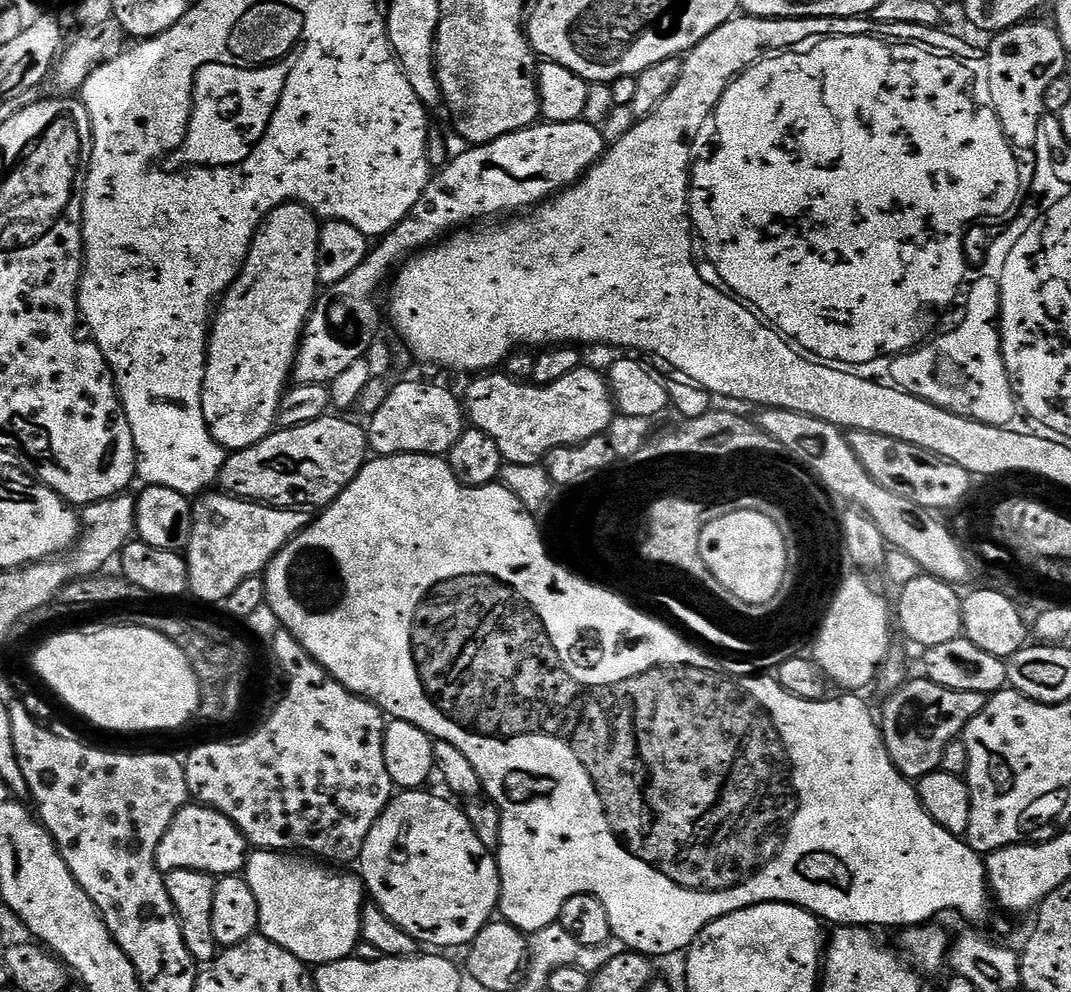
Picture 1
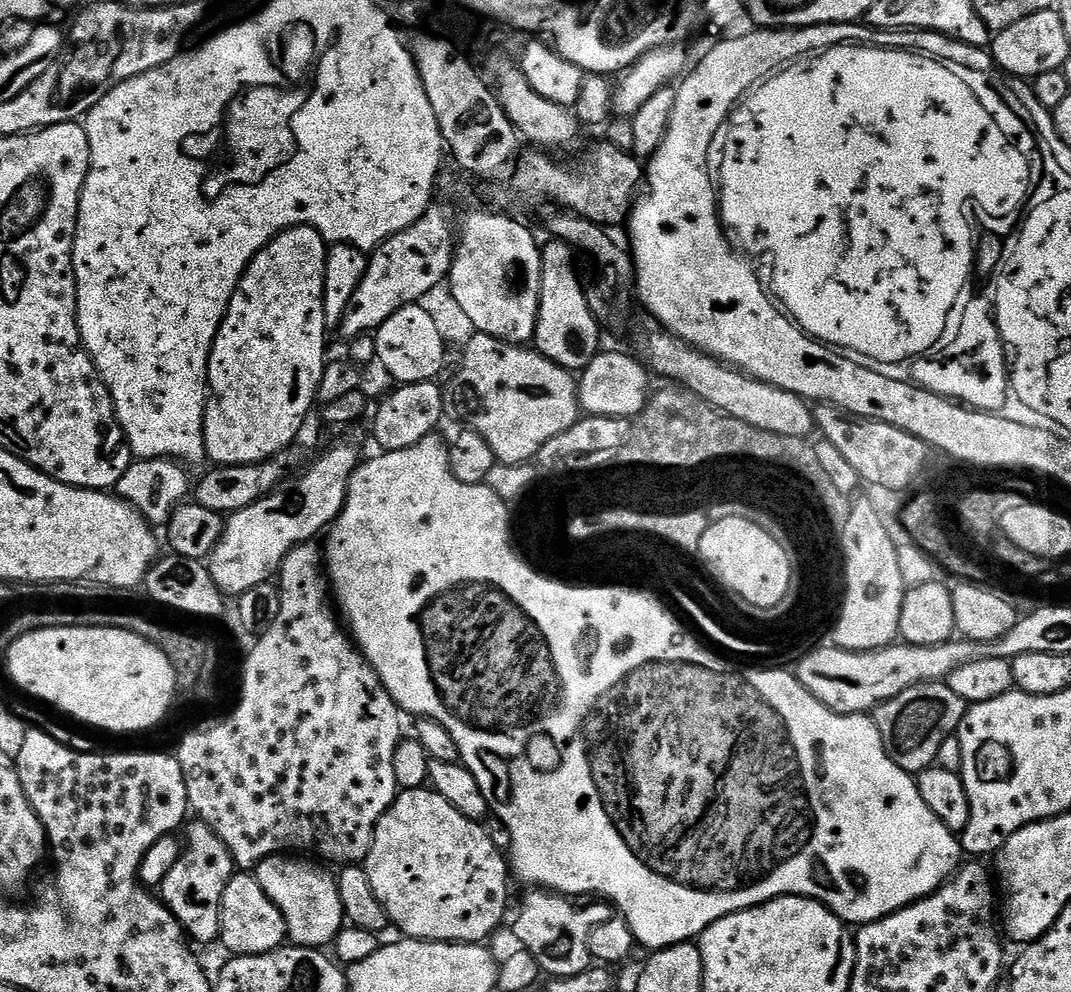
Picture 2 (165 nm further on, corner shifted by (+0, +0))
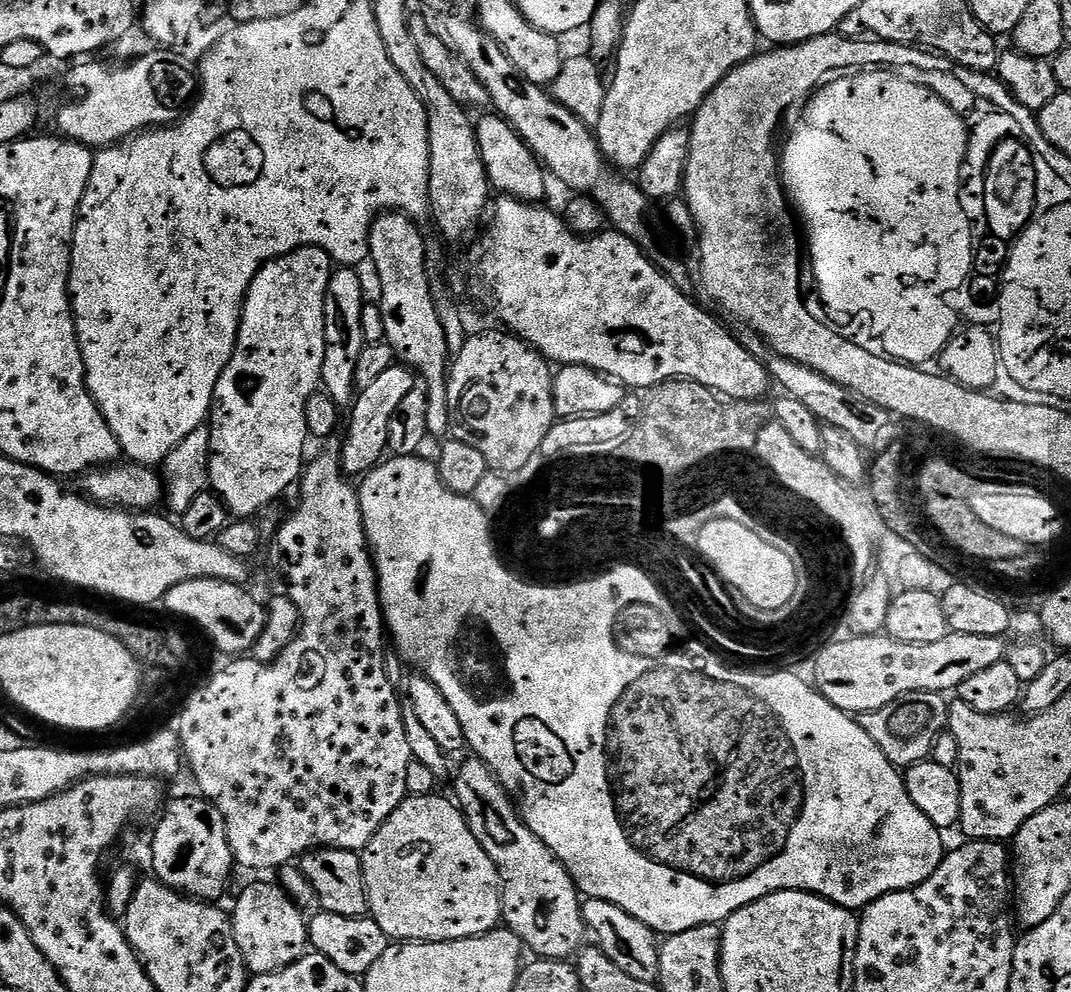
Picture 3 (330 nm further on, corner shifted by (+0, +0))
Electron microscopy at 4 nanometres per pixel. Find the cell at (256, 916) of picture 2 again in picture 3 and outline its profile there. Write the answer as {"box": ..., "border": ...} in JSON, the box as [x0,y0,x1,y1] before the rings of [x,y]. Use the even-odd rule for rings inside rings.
{"box":[230,884,310,976],"border":[[[252,884],[242,889],[236,900],[236,909],[230,912],[234,942],[238,942],[238,950],[249,973],[257,976],[290,966],[295,960],[301,960],[310,948],[305,913],[283,888],[272,884]]]}

